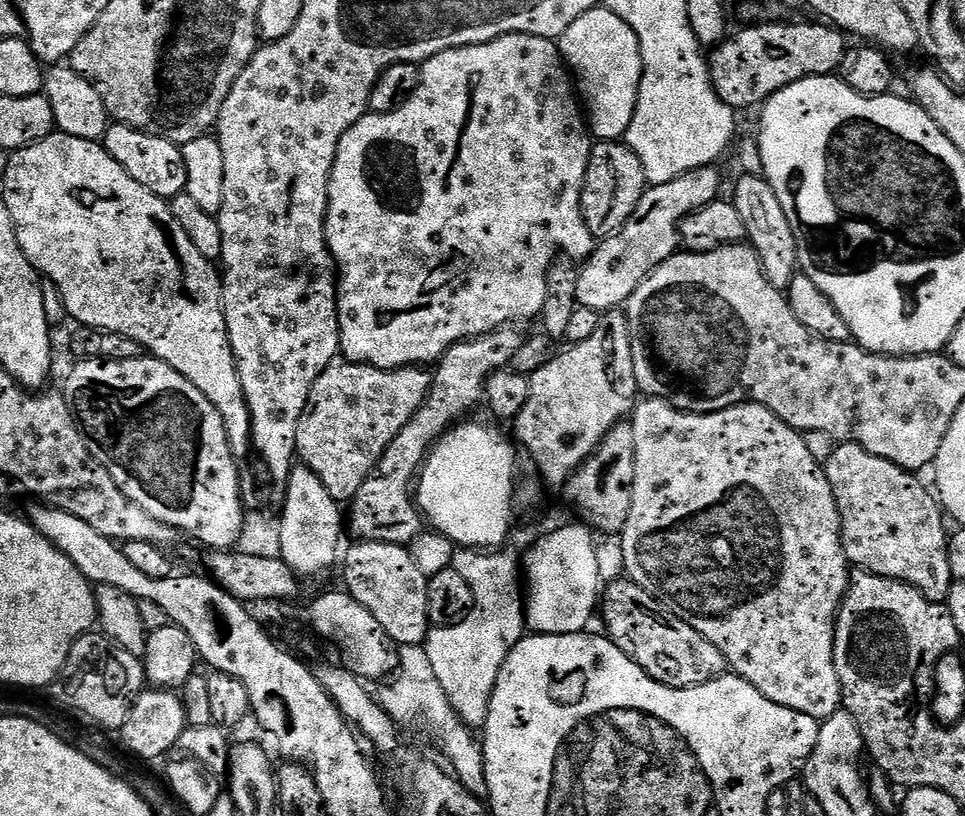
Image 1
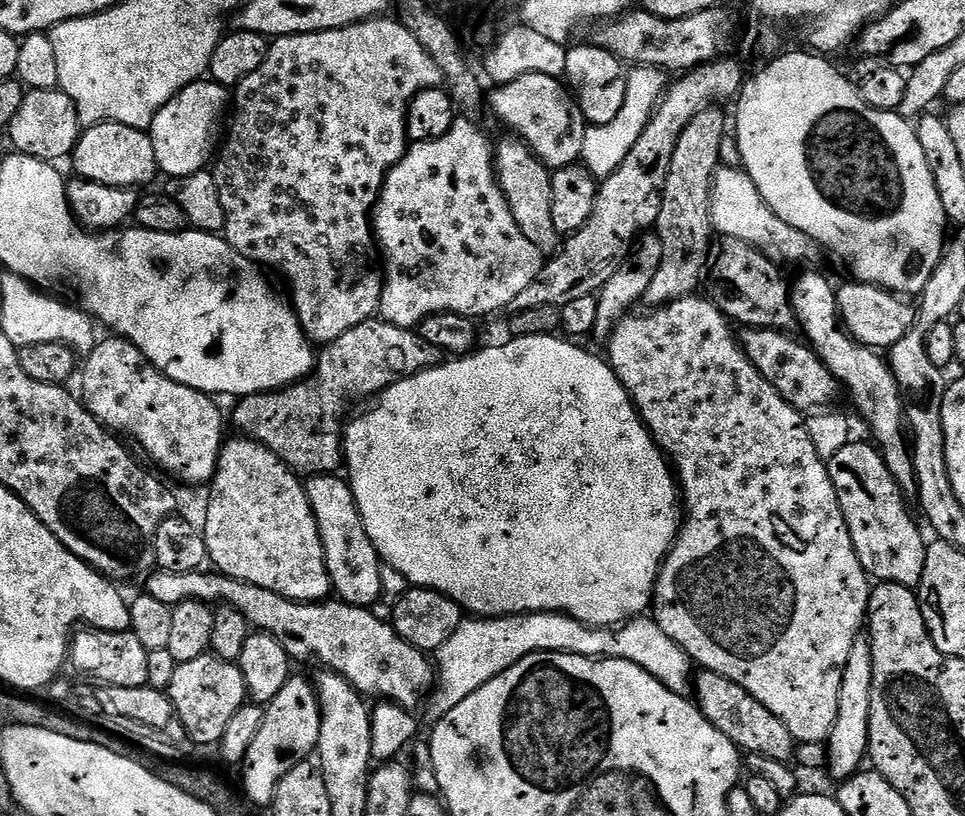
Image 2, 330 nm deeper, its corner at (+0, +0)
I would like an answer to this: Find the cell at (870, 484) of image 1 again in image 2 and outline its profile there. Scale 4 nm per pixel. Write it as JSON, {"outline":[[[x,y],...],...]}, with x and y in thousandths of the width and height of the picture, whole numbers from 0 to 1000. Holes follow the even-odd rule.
{"outline":[[[887,543],[873,547],[873,551],[856,567],[889,689],[893,689],[895,700],[905,712],[948,722],[960,689],[960,661],[953,653],[941,624],[942,614],[933,602],[926,581],[922,581],[911,548]]]}

